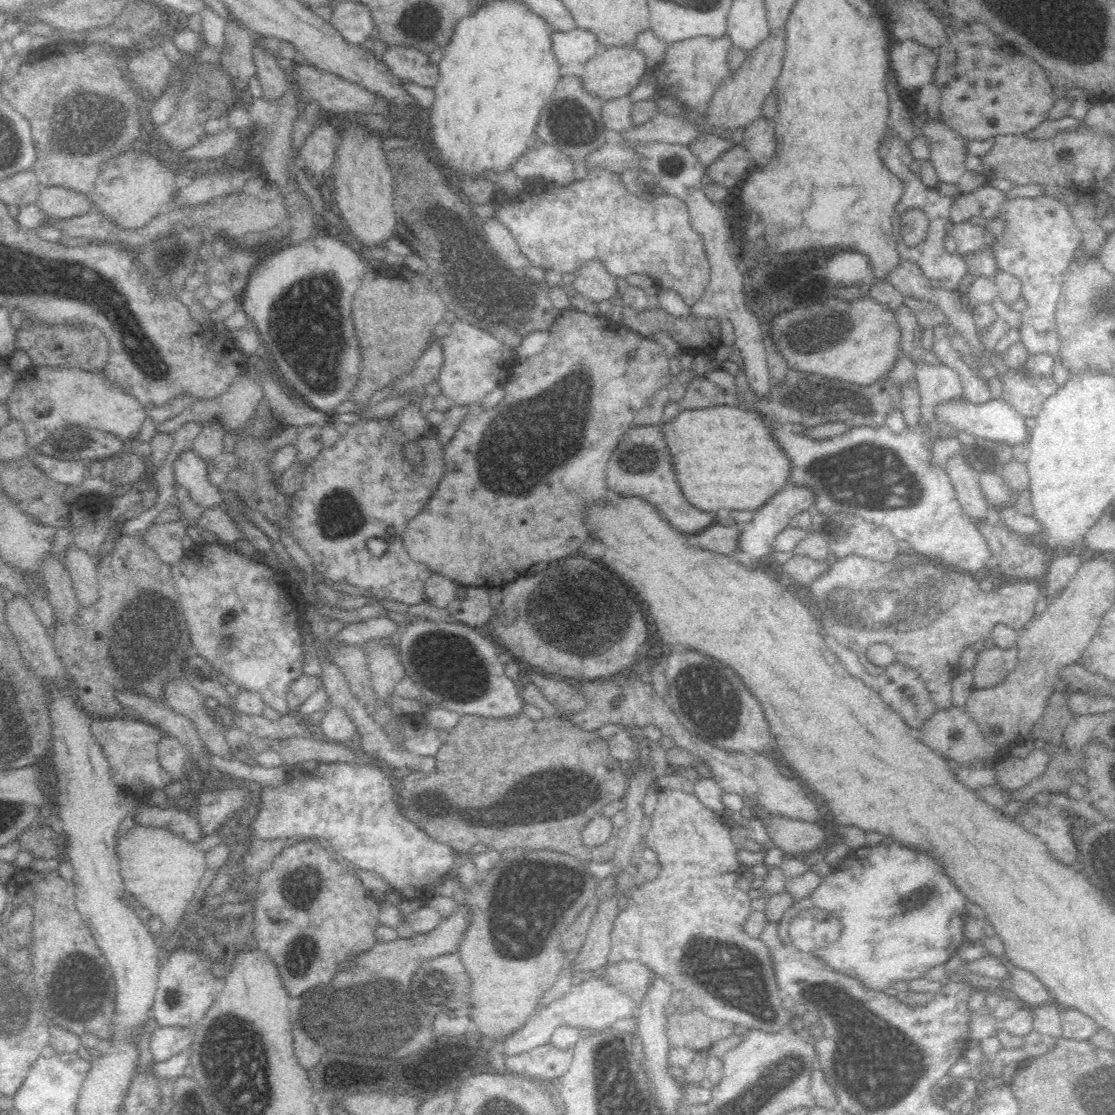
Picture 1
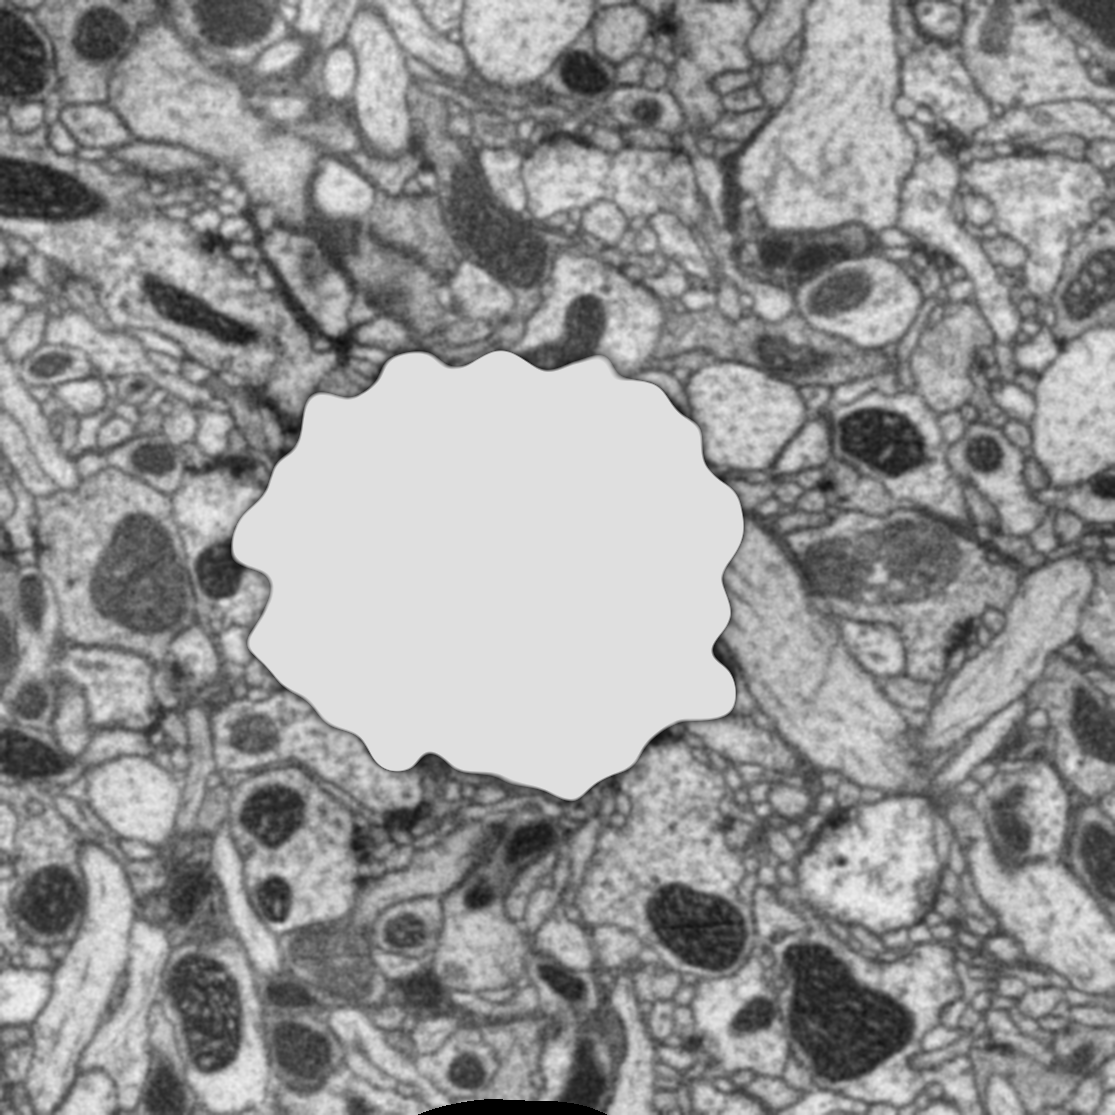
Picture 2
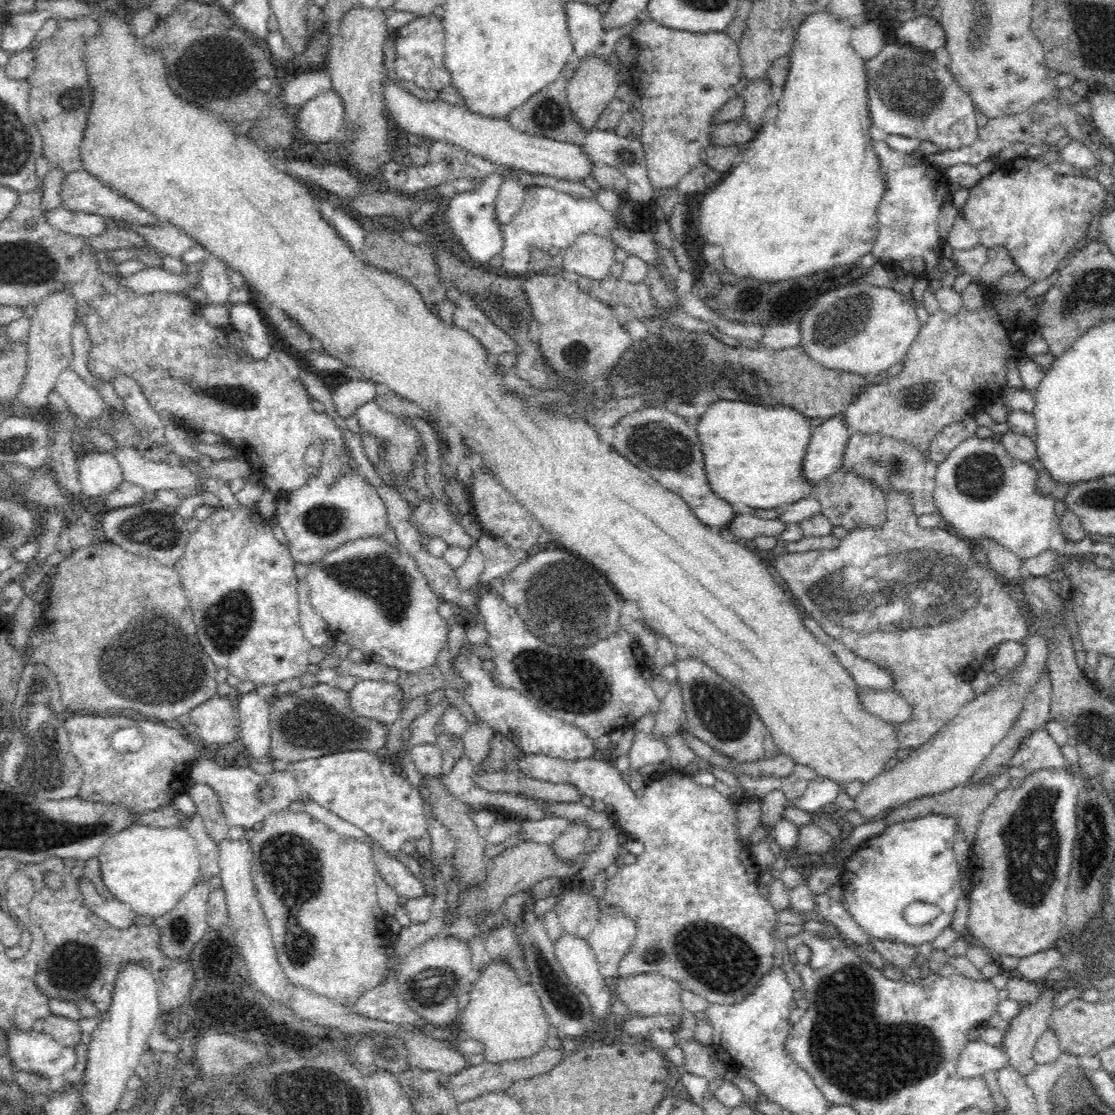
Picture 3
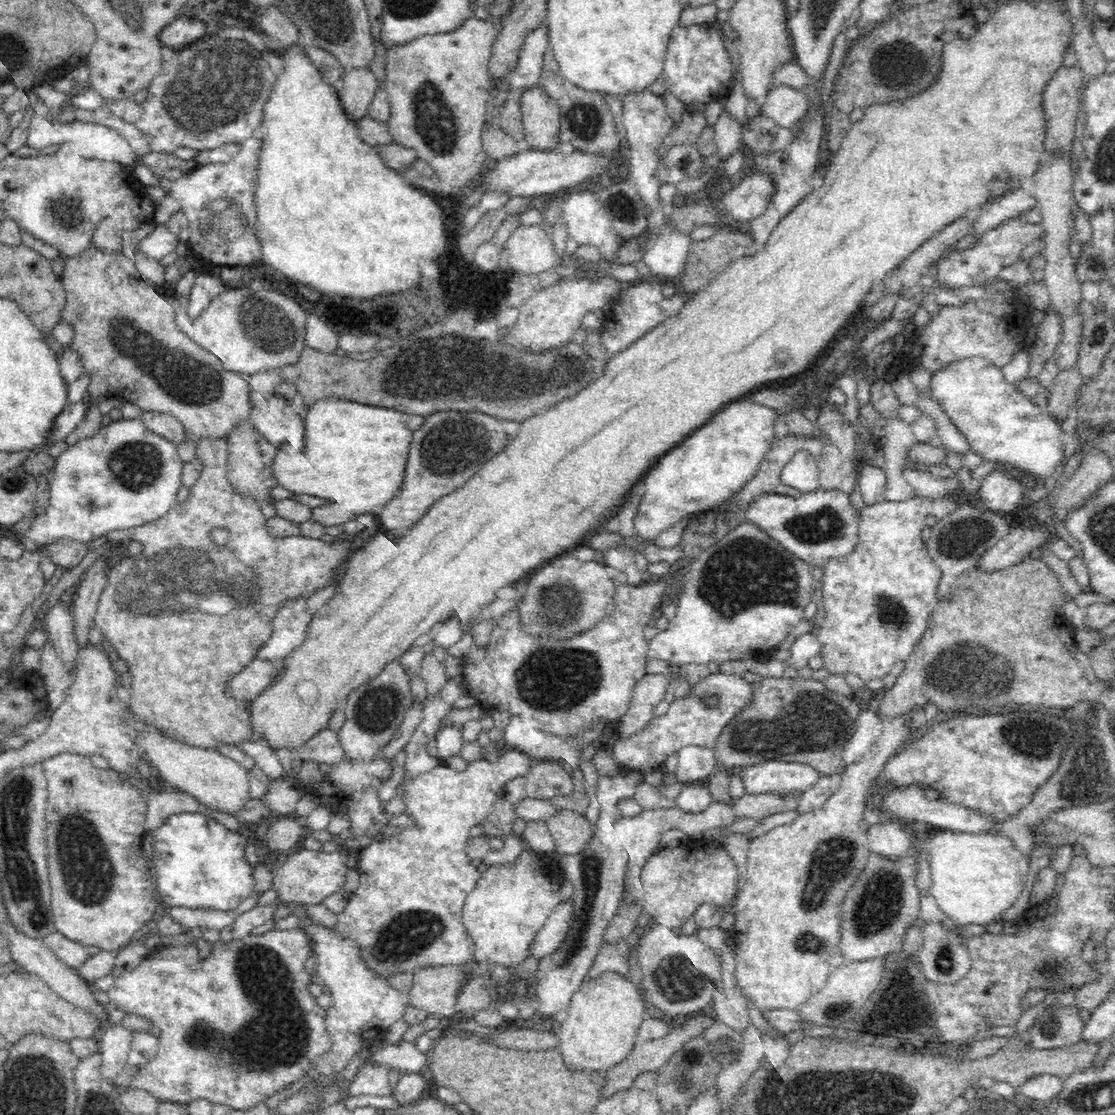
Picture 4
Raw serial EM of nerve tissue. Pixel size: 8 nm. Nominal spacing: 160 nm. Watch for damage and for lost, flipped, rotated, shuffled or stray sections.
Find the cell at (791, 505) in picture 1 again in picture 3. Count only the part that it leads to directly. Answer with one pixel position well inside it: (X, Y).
(826, 452)

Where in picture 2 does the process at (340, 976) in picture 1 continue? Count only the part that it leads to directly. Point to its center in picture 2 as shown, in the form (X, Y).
(435, 871)

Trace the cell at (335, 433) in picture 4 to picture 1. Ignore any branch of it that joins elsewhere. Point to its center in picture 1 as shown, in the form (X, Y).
(724, 457)

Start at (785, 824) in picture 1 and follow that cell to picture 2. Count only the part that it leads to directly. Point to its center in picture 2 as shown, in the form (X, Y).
(789, 801)

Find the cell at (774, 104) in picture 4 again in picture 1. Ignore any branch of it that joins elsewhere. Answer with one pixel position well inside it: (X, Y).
(319, 153)

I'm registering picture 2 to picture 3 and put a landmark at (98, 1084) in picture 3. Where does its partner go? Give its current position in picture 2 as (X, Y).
(67, 1010)

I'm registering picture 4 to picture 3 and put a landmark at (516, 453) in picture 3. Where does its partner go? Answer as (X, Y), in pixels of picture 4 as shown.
(604, 461)

